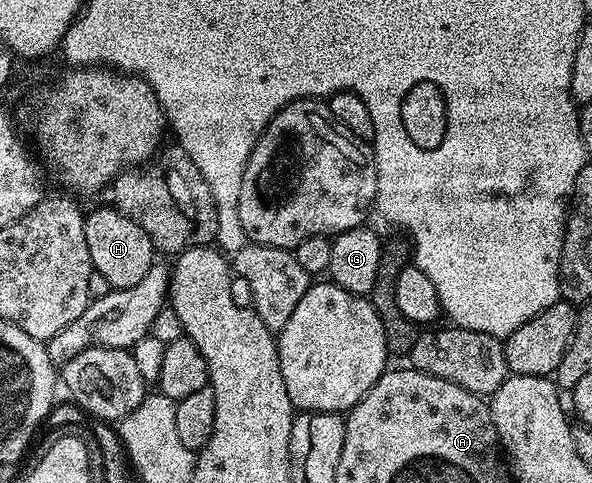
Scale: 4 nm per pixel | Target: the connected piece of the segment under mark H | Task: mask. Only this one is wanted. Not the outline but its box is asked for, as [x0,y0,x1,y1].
[85,207,155,288]

